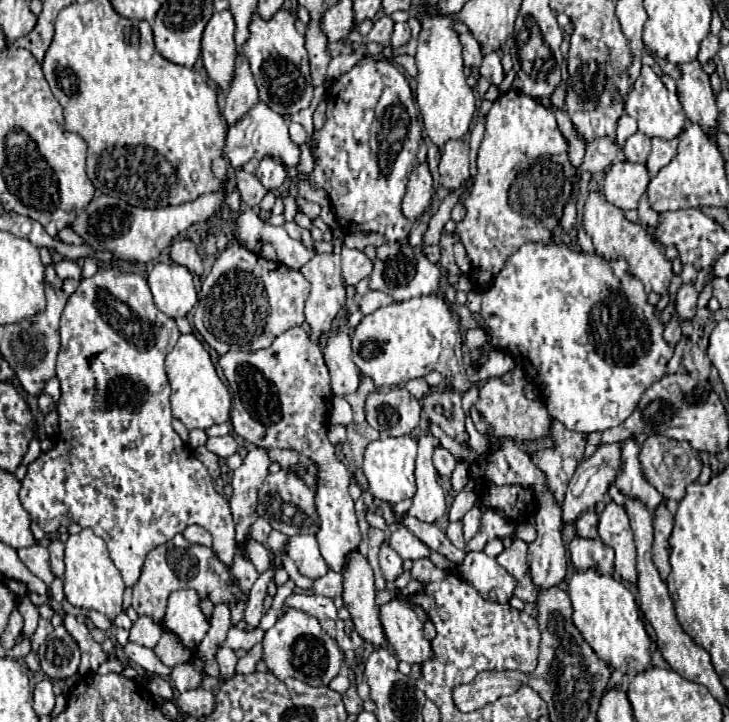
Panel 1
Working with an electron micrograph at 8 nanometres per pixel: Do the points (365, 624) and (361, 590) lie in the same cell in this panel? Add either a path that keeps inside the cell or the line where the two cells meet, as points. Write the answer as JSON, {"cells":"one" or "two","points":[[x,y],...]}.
{"cells":"one","points":[[365,607]]}

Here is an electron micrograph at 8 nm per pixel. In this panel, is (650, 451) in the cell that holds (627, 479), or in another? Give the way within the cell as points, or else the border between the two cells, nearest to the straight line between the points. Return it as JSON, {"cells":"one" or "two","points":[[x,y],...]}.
{"cells":"two","points":[[640,443],[639,461],[641,464],[643,475],[645,476],[645,479],[653,487],[655,487],[655,489],[663,496],[663,499],[665,500]]}

